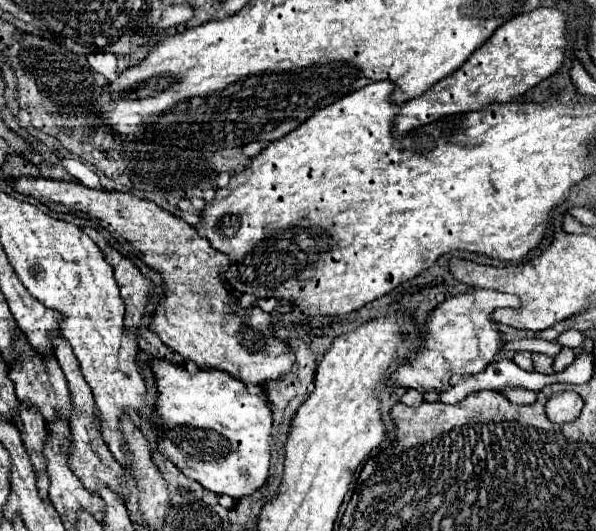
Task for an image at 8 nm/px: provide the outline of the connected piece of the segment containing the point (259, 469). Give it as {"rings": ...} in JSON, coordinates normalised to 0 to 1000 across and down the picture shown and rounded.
{"rings":[[[279,678],[252,682],[262,704],[265,723],[265,757],[255,795],[265,810],[268,798],[268,832],[265,844],[285,859],[285,866],[312,889],[322,904],[336,908],[342,919],[379,930],[393,942],[426,930],[450,904],[450,866],[456,836],[456,776],[443,746],[416,734],[409,719],[399,719],[393,708],[372,697],[332,697],[319,704],[309,689],[295,689]]]}

